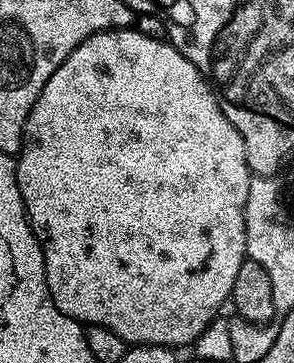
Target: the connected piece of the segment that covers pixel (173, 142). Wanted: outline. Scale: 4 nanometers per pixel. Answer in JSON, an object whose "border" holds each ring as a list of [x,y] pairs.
{"border":[[[136,27],[106,29],[92,35],[84,39],[84,43],[80,43],[80,47],[76,47],[64,63],[60,63],[60,67],[56,67],[28,115],[16,164],[26,220],[33,227],[46,260],[48,291],[64,315],[87,326],[108,327],[108,331],[116,331],[116,335],[134,345],[171,347],[194,343],[219,316],[218,308],[231,300],[236,273],[247,259],[245,205],[252,178],[246,140],[240,131],[236,131],[228,115],[224,115],[222,106],[223,102],[206,74],[198,70],[175,45],[161,37],[144,35]]]}

